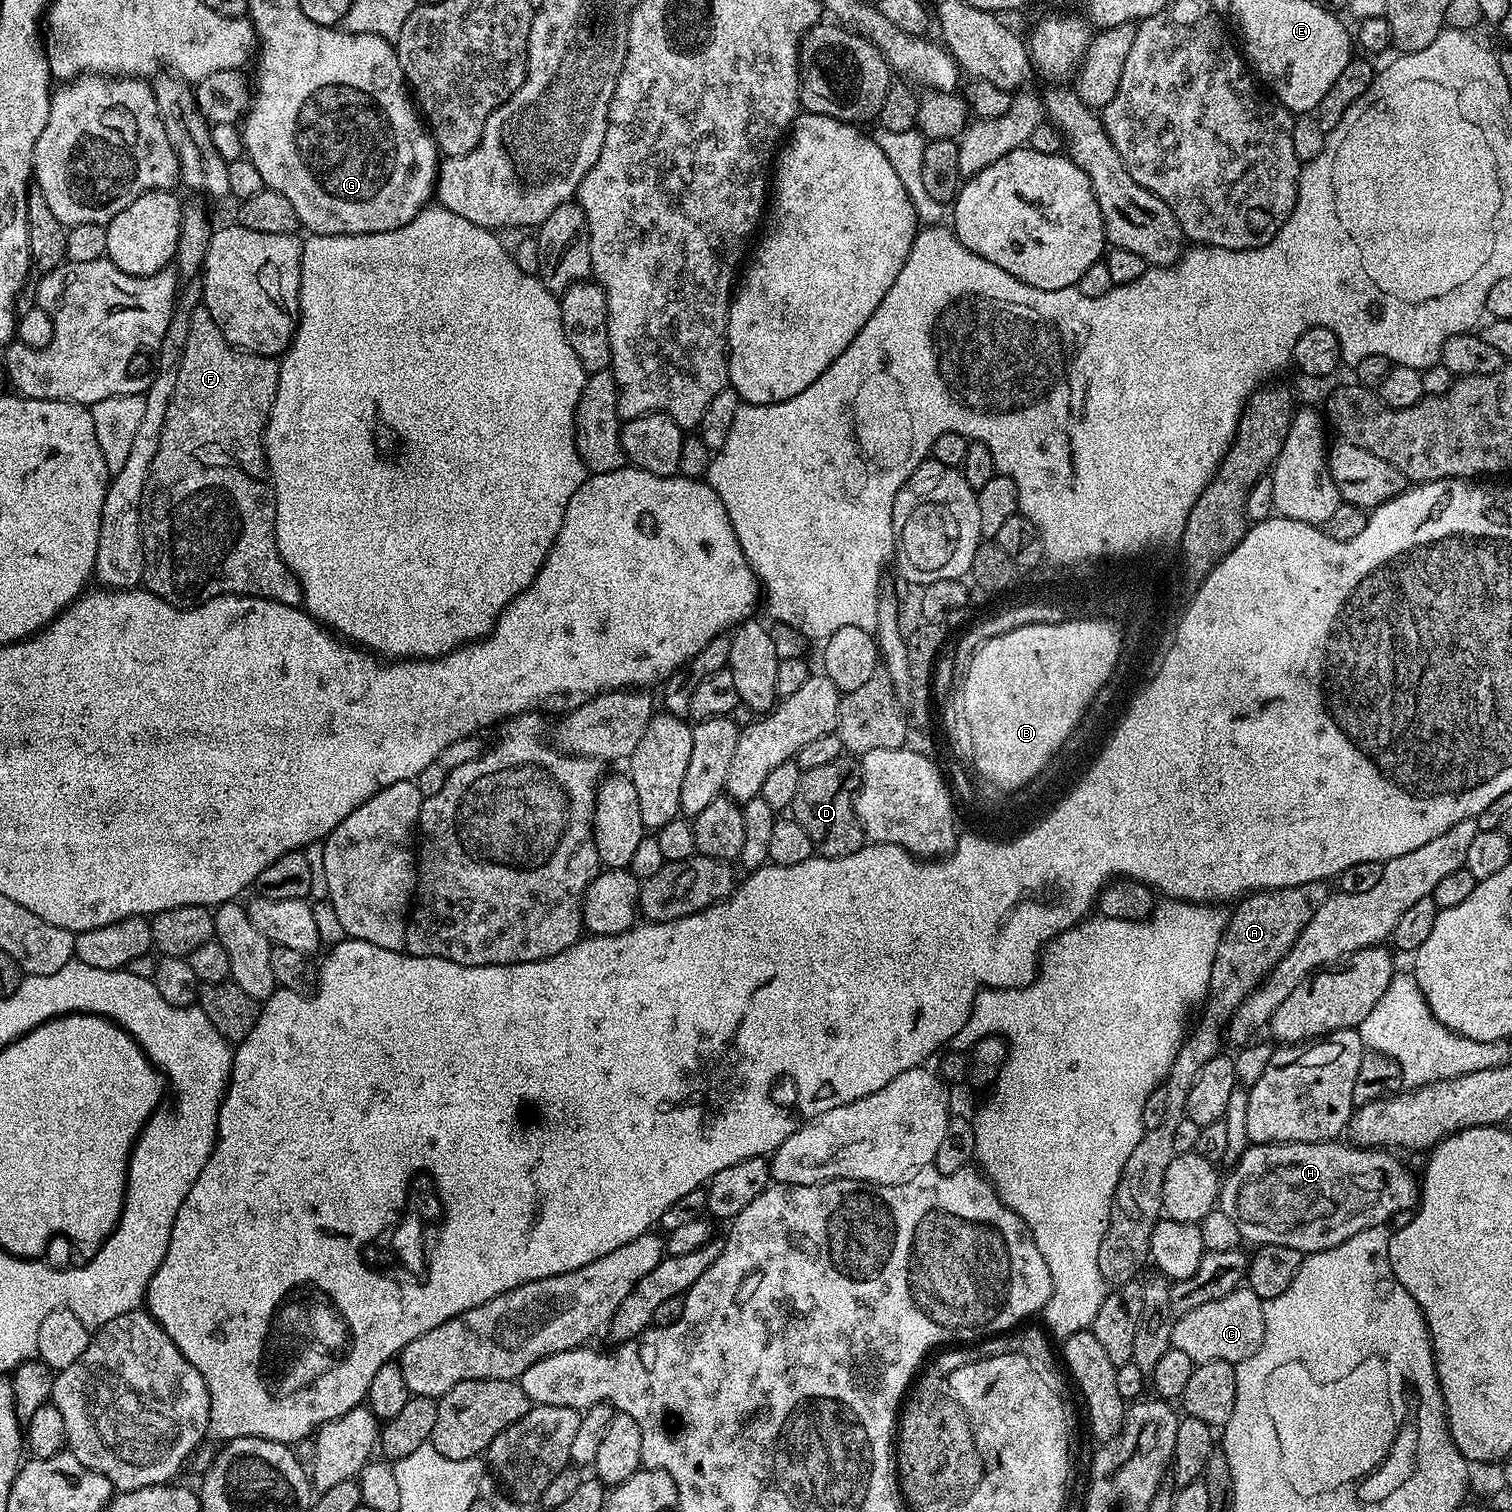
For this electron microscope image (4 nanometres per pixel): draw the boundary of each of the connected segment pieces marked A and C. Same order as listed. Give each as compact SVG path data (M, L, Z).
M1315 880L1314 882L1306 882L1302 886L1290 886L1289 888L1269 888L1263 892L1253 892L1247 898L1241 899L1239 903L1235 905L1236 908L1227 917L1224 933L1220 935L1220 941L1218 942L1218 950L1214 954L1214 966L1210 970L1210 982L1208 983L1208 994L1206 997L1206 1003L1203 1005L1204 1017L1200 1020L1200 1025L1196 1029L1191 1029L1190 1035L1181 1043L1178 1054L1174 1058L1174 1062L1170 1066L1168 1071L1168 1079L1164 1081L1162 1085L1162 1093L1164 1092L1164 1100L1162 1099L1162 1107L1164 1110L1164 1117L1162 1122L1158 1122L1158 1126L1147 1129L1145 1131L1142 1142L1138 1142L1138 1146L1134 1146L1134 1151L1130 1153L1130 1158L1126 1158L1126 1166L1122 1166L1122 1174L1118 1178L1118 1186L1114 1190L1114 1198L1112 1199L1112 1209L1110 1210L1110 1222L1108 1223L1108 1229L1106 1234L1102 1238L1102 1246L1098 1246L1098 1266L1102 1270L1102 1278L1105 1285L1119 1286L1122 1284L1131 1284L1137 1279L1136 1276L1144 1268L1144 1263L1147 1265L1150 1260L1150 1234L1154 1234L1154 1226L1162 1218L1164 1207L1162 1206L1162 1182L1166 1179L1166 1166L1170 1166L1172 1157L1176 1155L1174 1150L1174 1129L1177 1128L1178 1122L1182 1122L1186 1118L1186 1098L1190 1098L1190 1086L1194 1086L1194 1078L1197 1072L1200 1071L1202 1066L1206 1066L1206 1062L1210 1062L1210 1058L1221 1055L1222 1048L1220 1048L1220 1036L1222 1040L1222 1033L1225 1031L1226 1025L1229 1020L1232 1019L1232 1011L1237 1008L1242 1001L1250 995L1255 988L1260 986L1260 983L1267 978L1269 972L1272 971L1272 967L1276 965L1279 960L1290 950L1290 946L1294 946L1294 942L1298 938L1298 934L1302 934L1302 930L1306 926L1306 922L1310 922L1310 918L1314 918L1314 914L1318 910L1318 906L1322 906L1322 902L1326 902L1330 895L1329 885L1322 880Z
M1241 1286L1214 1302L1202 1302L1202 1306L1194 1306L1194 1310L1176 1316L1172 1326L1172 1347L1184 1351L1196 1364L1225 1360L1237 1365L1246 1358L1258 1354L1258 1350L1264 1341L1265 1330L1264 1301L1258 1298L1258 1294L1254 1294L1252 1288Z

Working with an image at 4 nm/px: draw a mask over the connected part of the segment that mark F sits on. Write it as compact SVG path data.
M203 306L194 309L186 338L186 350L182 354L182 366L178 370L178 386L174 386L174 394L166 410L166 422L162 426L162 442L158 442L158 454L154 454L154 462L150 466L144 487L144 501L140 503L140 521L144 539L142 584L147 591L153 592L158 598L162 598L175 608L194 608L197 604L205 604L210 598L226 595L257 596L295 608L303 605L302 586L295 574L286 566L276 545L276 496L272 492L272 481L268 475L268 461L264 459L264 427L268 425L268 415L274 406L279 373L279 363L273 357L259 356L253 352L244 352L241 348L235 348L233 344L226 342L214 318L210 318L210 310L206 310Z

